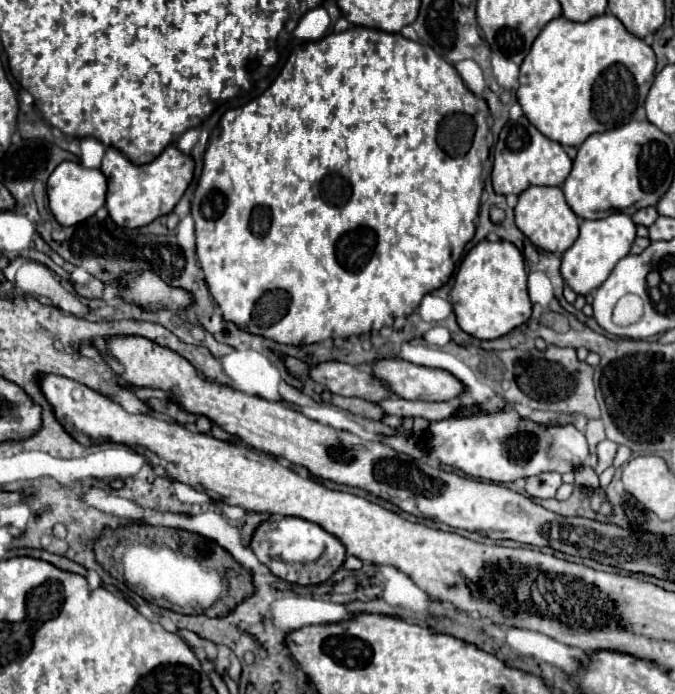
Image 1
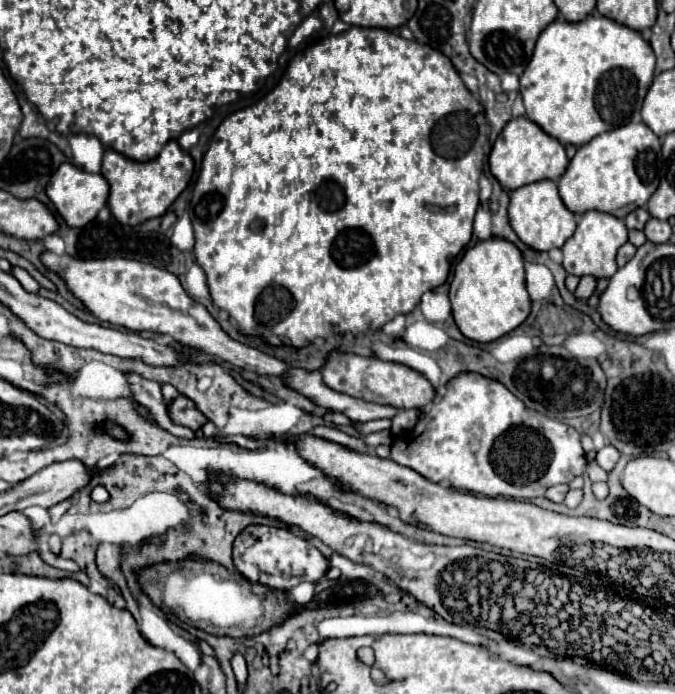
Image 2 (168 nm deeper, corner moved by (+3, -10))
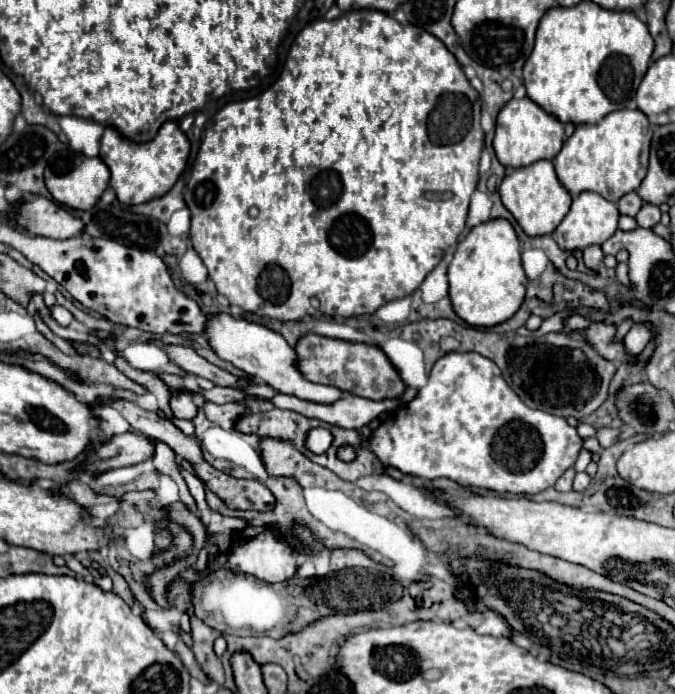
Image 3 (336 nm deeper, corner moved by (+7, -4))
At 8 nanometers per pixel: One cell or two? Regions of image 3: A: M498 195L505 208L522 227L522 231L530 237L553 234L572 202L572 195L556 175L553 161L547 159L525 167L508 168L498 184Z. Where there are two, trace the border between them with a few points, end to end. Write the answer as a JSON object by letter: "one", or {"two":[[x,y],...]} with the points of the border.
{"A":"one"}

